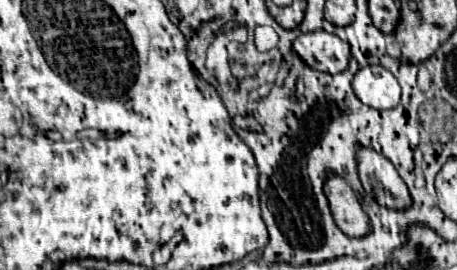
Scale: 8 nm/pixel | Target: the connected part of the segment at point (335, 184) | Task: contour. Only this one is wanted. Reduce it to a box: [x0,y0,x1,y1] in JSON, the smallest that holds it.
[324,175,370,237]

